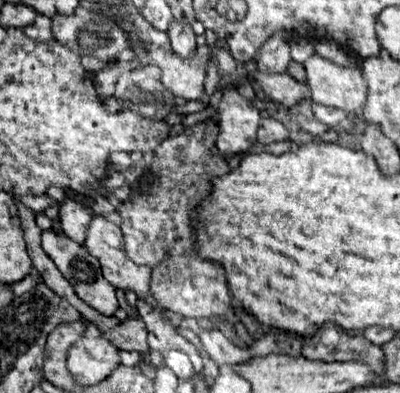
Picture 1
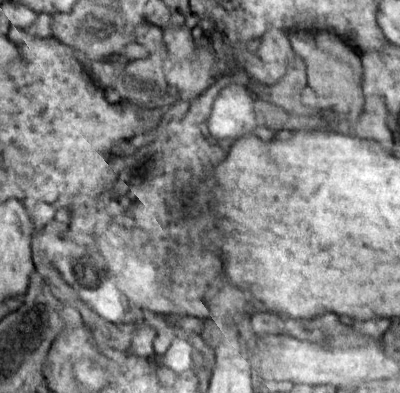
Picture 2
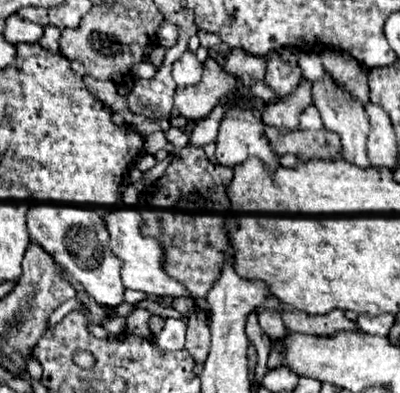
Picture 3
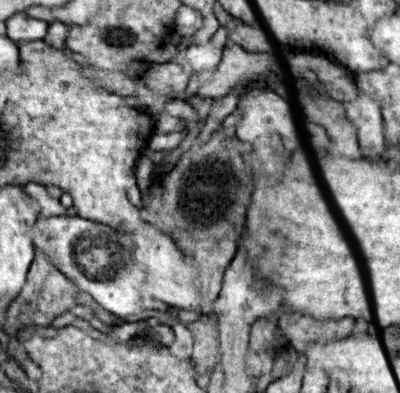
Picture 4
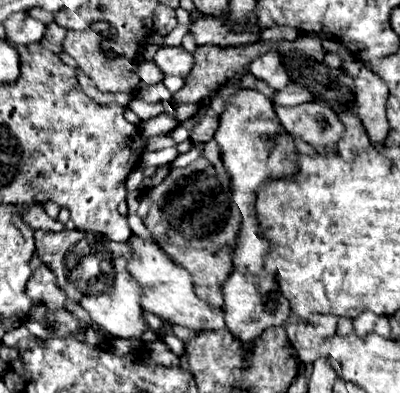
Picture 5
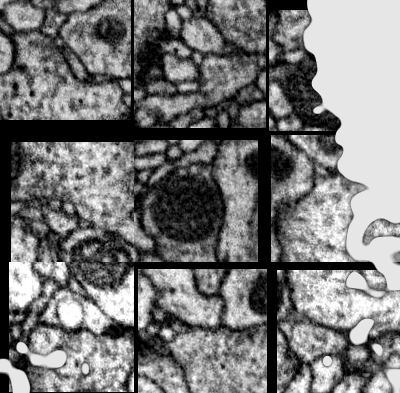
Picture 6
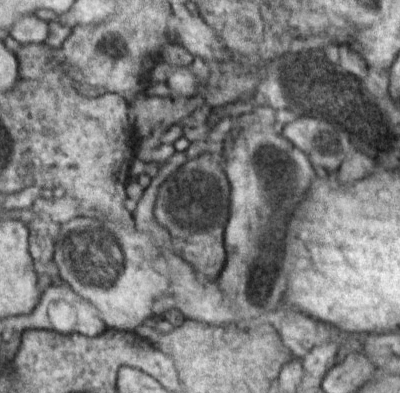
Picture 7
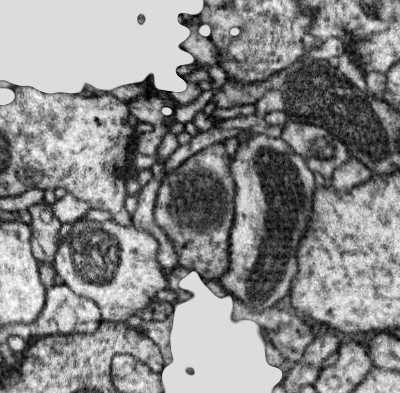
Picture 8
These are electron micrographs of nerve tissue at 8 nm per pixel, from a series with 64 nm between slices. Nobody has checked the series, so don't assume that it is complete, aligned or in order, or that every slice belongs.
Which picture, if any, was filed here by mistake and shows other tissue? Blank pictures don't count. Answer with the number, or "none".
none

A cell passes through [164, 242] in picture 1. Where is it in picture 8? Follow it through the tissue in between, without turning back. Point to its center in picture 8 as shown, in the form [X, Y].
[196, 206]

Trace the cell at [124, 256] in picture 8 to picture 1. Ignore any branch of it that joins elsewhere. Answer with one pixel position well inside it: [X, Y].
[78, 267]

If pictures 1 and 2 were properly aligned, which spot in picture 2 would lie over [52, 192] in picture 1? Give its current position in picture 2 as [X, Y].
[63, 199]

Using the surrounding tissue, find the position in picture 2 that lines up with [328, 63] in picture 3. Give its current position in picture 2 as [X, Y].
[323, 49]

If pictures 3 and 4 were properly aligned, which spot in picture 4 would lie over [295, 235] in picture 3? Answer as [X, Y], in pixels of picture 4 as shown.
[311, 245]

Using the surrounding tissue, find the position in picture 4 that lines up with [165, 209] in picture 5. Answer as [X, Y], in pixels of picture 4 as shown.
[180, 199]

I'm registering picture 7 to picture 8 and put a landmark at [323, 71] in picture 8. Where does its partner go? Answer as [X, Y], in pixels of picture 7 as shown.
[322, 62]

